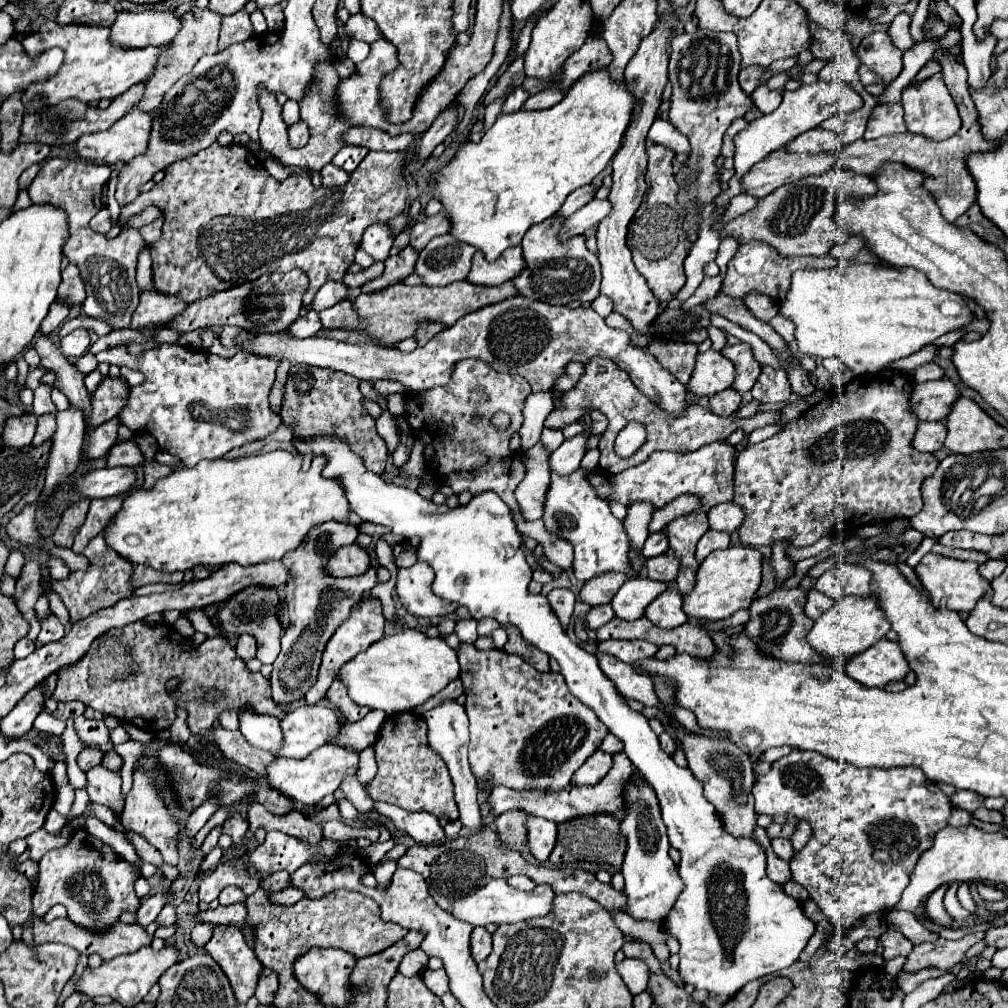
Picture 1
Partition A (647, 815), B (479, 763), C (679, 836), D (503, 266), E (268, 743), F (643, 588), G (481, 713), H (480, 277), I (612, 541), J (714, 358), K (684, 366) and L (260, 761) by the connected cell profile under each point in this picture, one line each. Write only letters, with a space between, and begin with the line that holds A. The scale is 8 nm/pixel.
A
B G
C
D H
E
F
I
J
K
L

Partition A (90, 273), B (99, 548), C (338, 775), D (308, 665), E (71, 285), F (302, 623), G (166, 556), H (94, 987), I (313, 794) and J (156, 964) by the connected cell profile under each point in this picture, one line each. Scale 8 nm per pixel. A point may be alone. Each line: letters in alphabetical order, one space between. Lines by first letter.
A
B
C I
D F
E
G
H J

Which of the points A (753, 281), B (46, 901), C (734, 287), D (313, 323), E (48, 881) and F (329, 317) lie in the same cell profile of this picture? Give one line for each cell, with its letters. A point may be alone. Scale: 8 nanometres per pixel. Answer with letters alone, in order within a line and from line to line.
A C
B E
D
F

